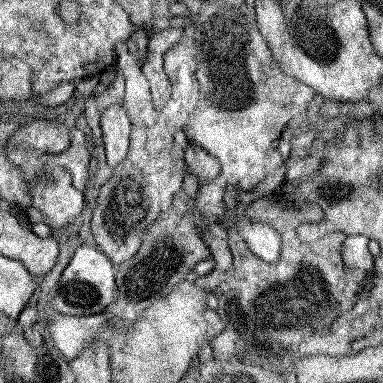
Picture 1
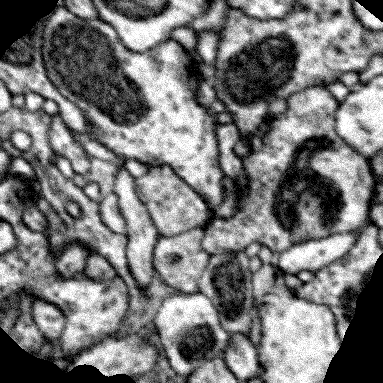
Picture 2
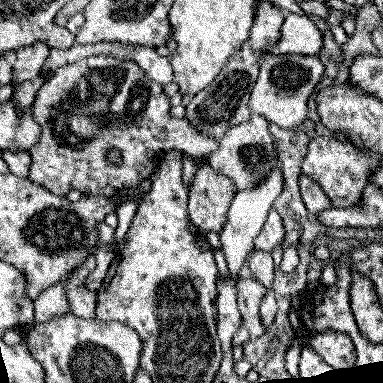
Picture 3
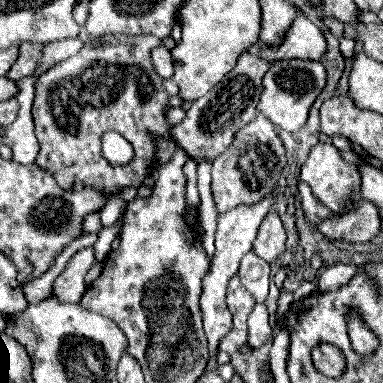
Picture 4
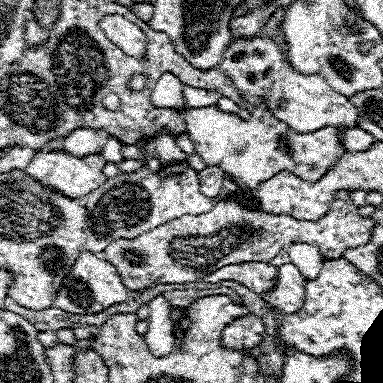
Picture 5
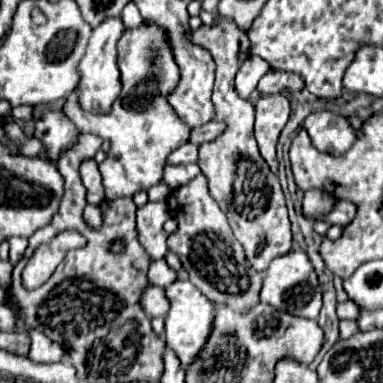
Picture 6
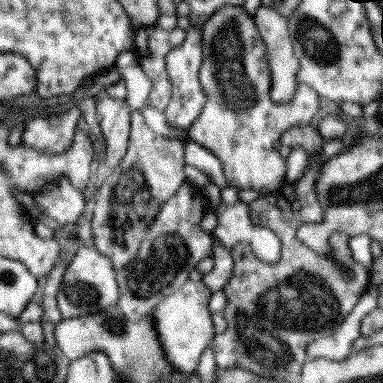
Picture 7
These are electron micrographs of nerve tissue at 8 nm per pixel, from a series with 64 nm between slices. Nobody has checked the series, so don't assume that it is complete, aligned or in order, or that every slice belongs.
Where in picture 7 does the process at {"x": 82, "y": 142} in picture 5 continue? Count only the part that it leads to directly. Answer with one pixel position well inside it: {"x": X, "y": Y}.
{"x": 218, "y": 304}

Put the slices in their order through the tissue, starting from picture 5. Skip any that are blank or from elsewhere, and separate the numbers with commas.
5, 6, 7, 1, 4, 3, 2

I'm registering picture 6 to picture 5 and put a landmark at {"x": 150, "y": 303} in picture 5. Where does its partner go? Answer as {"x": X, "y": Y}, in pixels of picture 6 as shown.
{"x": 304, "y": 226}

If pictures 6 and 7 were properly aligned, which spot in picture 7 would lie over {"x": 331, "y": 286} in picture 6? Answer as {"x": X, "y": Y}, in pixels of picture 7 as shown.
{"x": 51, "y": 286}

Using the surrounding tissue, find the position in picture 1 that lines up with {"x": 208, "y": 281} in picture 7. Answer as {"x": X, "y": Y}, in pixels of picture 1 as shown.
{"x": 208, "y": 281}

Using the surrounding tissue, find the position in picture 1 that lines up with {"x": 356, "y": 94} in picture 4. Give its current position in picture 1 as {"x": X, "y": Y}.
{"x": 19, "y": 274}

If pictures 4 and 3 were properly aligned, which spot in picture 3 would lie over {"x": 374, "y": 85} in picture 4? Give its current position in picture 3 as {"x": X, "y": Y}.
{"x": 367, "y": 73}

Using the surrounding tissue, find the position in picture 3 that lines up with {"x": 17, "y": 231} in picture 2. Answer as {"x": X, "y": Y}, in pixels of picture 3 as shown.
{"x": 346, "y": 281}

